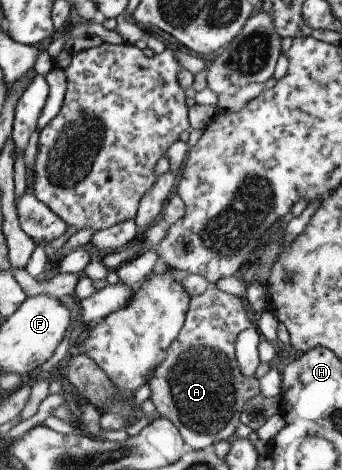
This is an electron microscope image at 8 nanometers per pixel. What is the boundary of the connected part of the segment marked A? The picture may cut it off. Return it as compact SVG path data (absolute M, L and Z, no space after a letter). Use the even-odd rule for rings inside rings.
M210 283L204 294L191 297L180 334L169 346L166 358L156 367L148 382L155 410L178 428L187 449L202 451L206 446L212 446L221 440L236 440L236 426L241 422L245 402L262 395L260 380L244 376L235 355L236 337L253 325L255 324L246 314L244 300L218 289L215 284Z

